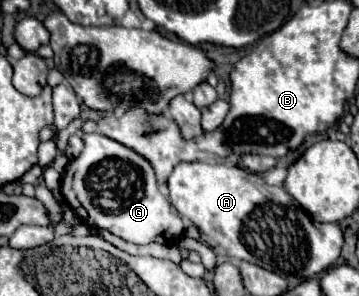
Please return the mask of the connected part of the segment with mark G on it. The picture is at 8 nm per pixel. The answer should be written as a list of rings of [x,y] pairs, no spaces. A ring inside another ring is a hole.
[[[84,134],[82,140],[84,150],[66,166],[60,188],[76,216],[92,230],[104,228],[132,244],[178,242],[184,236],[184,222],[160,192],[150,162],[104,134]]]

